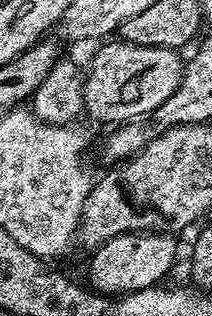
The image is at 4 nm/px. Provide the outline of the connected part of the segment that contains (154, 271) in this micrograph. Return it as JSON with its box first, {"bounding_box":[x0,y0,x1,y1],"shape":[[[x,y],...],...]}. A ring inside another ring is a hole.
{"bounding_box":[88,231,176,297],"shape":[[[129,231],[106,241],[91,252],[92,264],[88,267],[91,286],[109,297],[123,297],[130,291],[163,284],[176,263],[176,243],[172,239],[175,238],[171,234],[158,231]]]}

